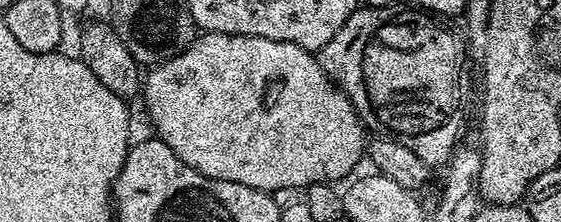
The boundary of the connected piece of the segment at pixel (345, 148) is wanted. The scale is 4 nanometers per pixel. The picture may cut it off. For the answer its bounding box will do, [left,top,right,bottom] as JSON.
[140,31,368,194]

